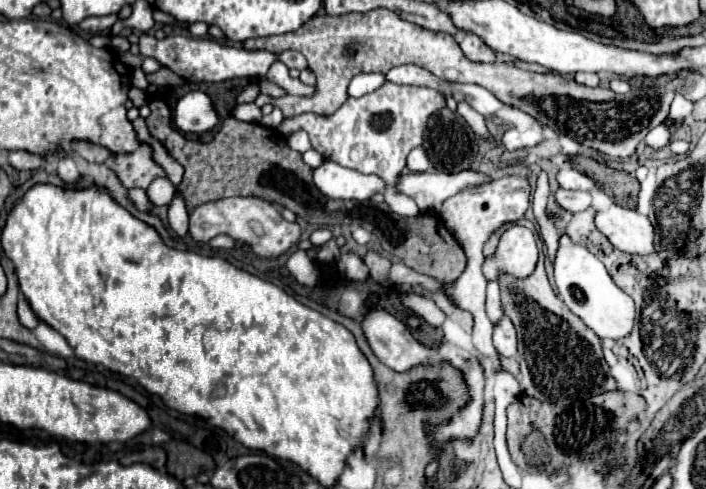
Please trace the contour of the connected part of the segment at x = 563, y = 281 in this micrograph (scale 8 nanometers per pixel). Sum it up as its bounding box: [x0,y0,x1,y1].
[555,236,635,342]

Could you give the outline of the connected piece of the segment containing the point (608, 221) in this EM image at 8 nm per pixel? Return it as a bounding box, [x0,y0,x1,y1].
[595,204,655,256]

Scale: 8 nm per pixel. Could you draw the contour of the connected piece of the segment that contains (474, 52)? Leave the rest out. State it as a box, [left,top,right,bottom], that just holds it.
[461,34,495,64]

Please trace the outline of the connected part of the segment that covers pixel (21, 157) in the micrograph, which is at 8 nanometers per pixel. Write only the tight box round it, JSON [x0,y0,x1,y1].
[9,150,43,170]

